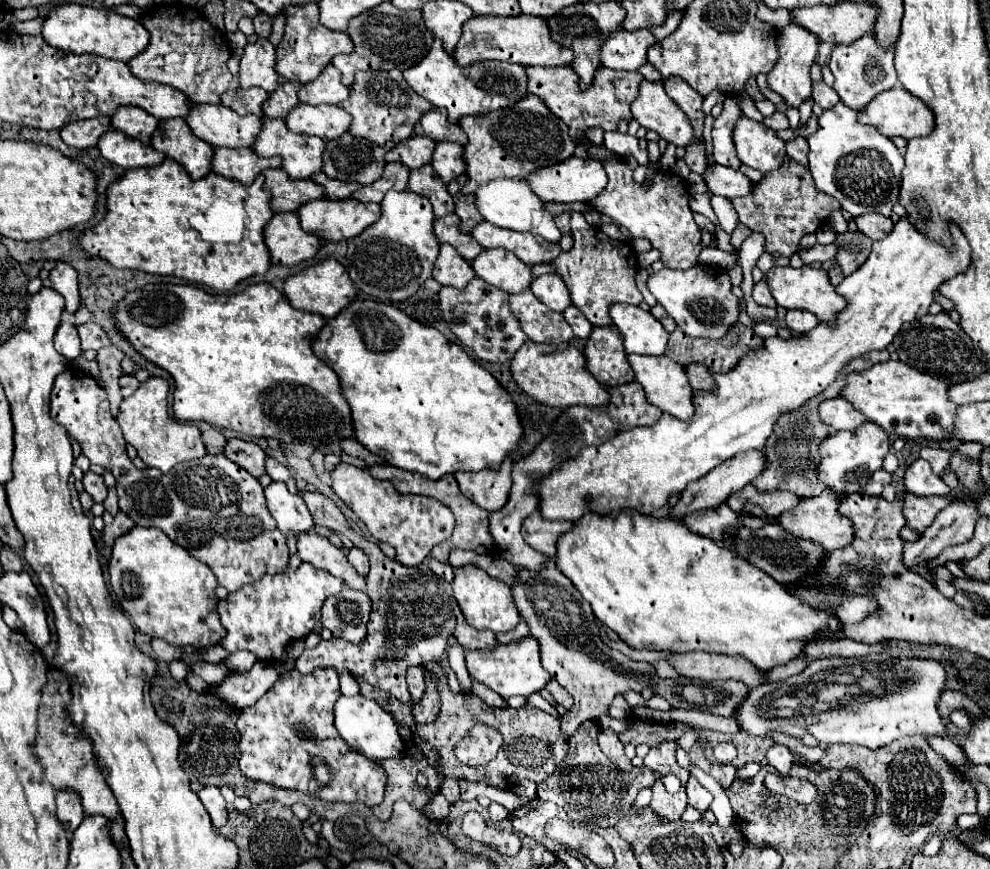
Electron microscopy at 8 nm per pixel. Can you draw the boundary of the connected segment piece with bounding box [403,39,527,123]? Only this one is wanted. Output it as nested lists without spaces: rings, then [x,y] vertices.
[[[439,39],[431,43],[429,53],[415,67],[403,71],[403,77],[409,83],[409,87],[417,95],[427,99],[433,107],[439,109],[445,107],[447,119],[451,119],[451,123],[459,123],[463,115],[481,115],[487,111],[507,107],[527,95],[525,67],[507,61],[483,61],[483,63],[459,67],[455,59],[447,55],[447,51],[443,51]]]

